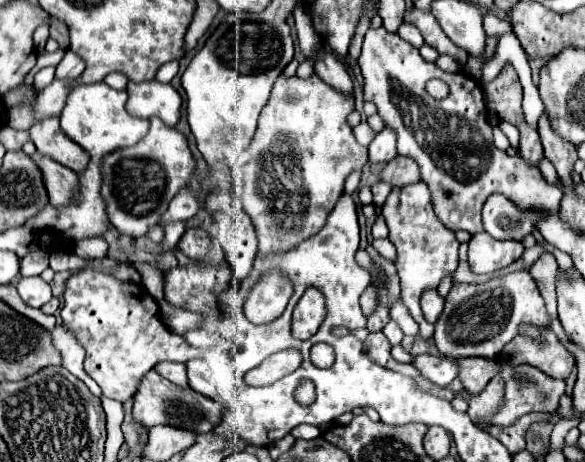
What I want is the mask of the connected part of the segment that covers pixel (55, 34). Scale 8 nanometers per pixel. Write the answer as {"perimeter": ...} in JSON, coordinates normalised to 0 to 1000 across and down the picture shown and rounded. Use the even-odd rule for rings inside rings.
{"perimeter":[[[91,37],[84,67],[87,67],[87,80],[101,93],[104,106],[115,106],[118,102],[118,63],[115,63],[115,54],[101,50],[101,41]]]}

